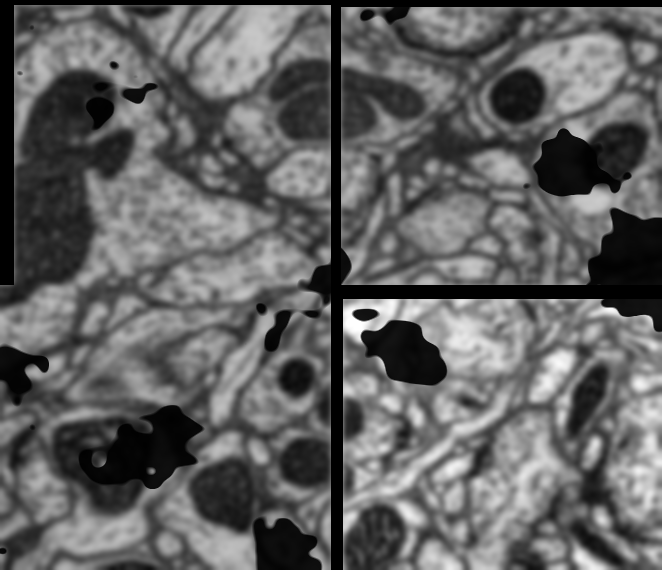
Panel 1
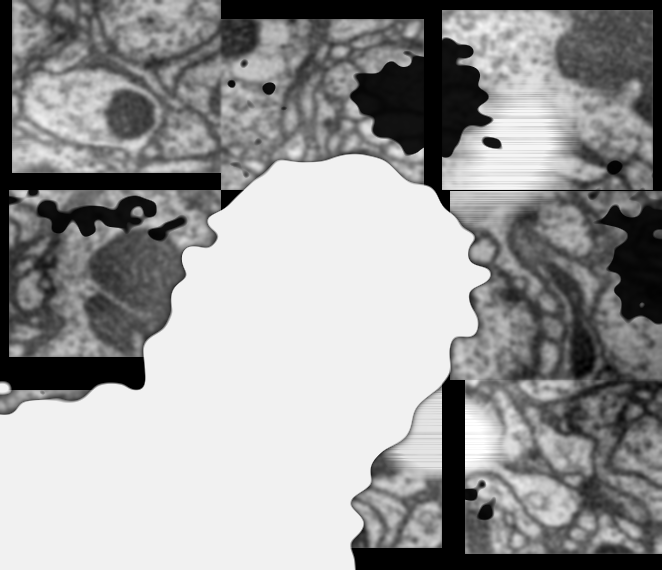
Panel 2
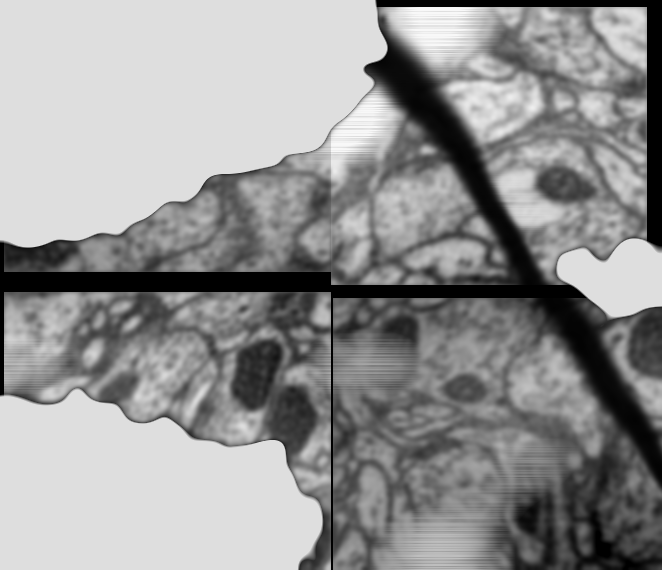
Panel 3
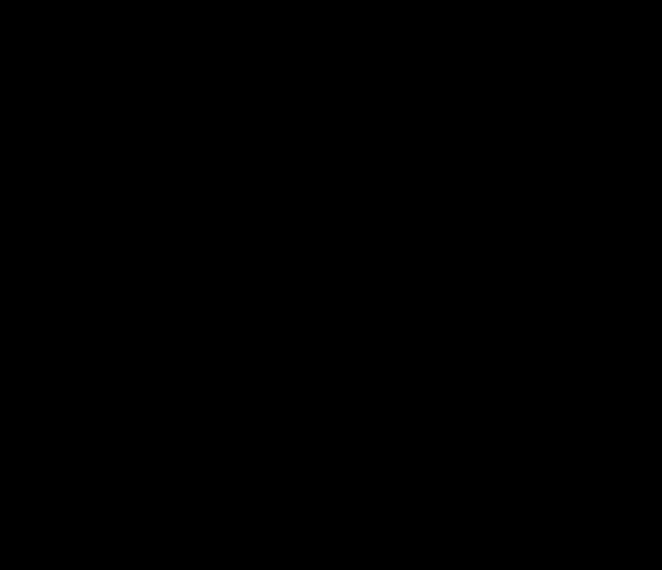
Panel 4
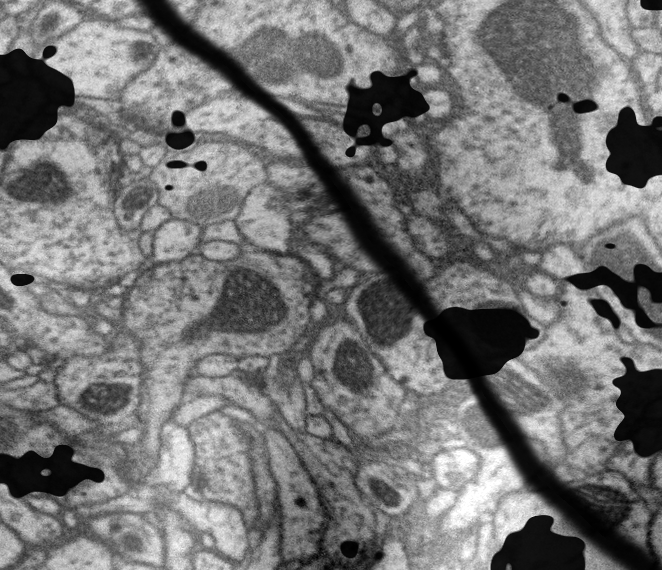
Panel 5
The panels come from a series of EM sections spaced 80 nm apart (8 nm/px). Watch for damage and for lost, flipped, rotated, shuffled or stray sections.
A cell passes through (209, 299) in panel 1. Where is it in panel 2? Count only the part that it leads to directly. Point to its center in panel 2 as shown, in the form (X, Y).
(645, 448)

